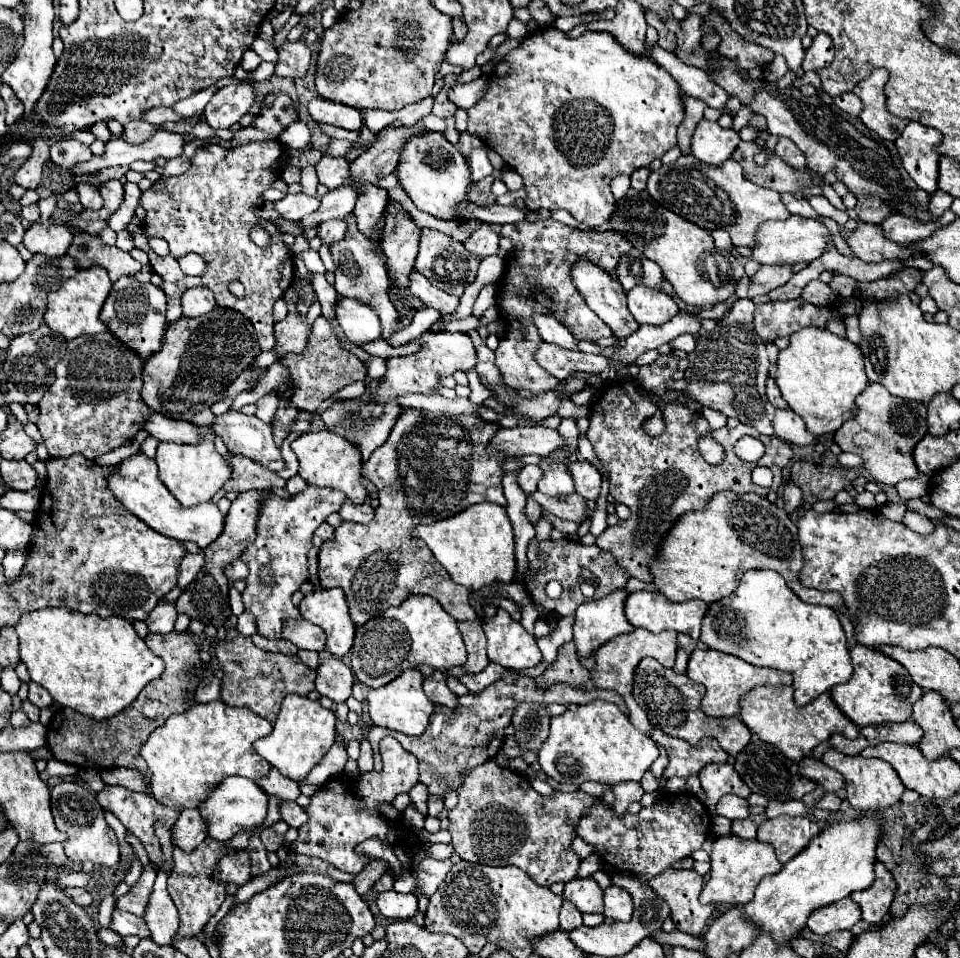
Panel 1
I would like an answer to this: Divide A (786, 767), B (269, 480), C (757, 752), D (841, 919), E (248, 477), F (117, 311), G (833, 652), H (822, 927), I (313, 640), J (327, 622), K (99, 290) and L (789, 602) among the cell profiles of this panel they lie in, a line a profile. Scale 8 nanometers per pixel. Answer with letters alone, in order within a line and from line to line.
A C
B E
D H
F
G L
I
J
K

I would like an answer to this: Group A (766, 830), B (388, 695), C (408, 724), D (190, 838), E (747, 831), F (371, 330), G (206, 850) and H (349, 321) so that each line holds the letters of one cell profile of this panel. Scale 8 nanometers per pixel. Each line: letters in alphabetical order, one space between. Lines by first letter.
A
B C
D
E
F H
G

